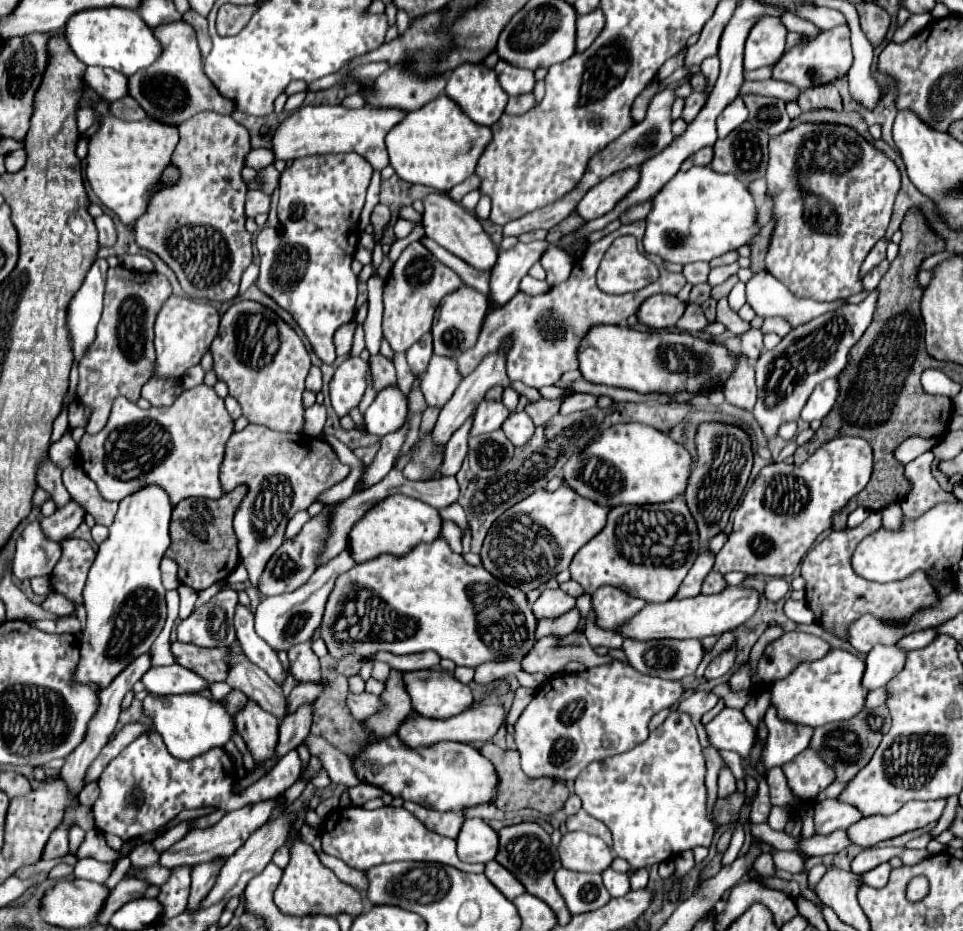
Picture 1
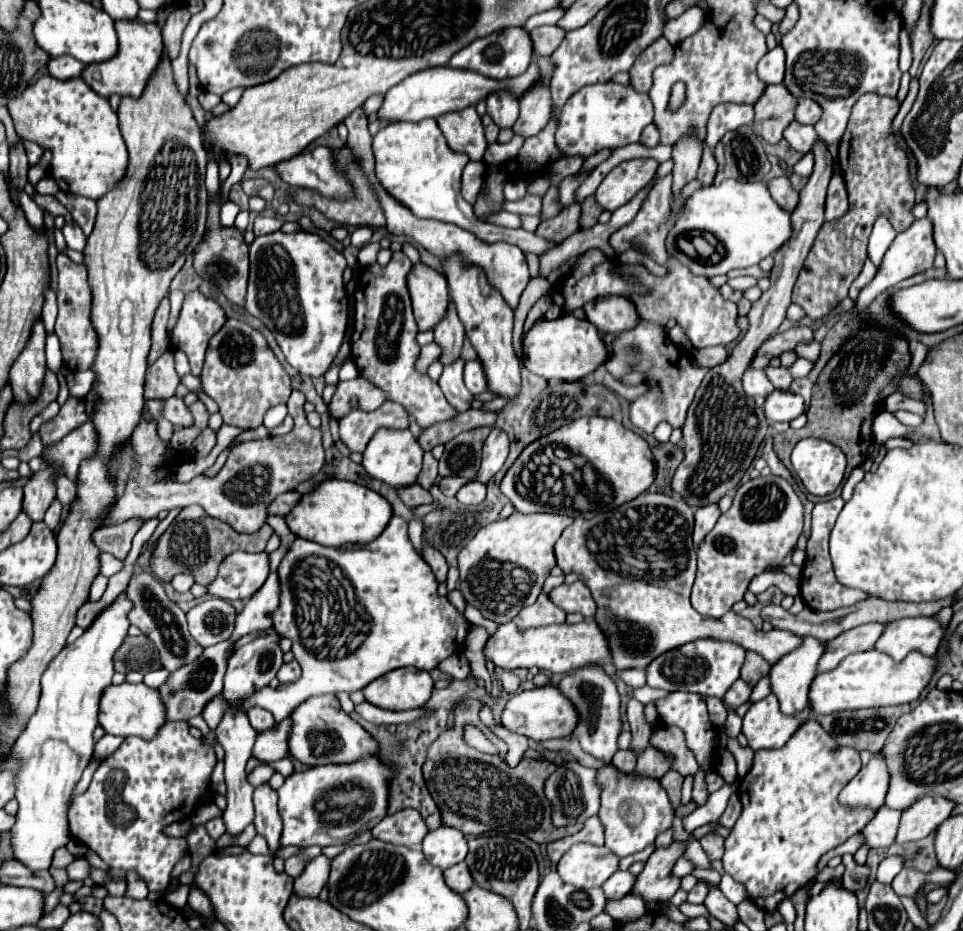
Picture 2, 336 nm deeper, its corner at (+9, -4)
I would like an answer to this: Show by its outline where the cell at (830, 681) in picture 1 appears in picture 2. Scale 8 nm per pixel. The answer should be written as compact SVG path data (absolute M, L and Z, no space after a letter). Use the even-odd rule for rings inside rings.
M877 650L849 654L837 668L825 674L817 674L809 686L809 710L819 714L833 714L841 710L861 710L861 708L881 708L895 704L909 704L919 698L921 690L931 680L935 668L935 658L925 658L917 652L909 654L905 662L895 664L887 654Z

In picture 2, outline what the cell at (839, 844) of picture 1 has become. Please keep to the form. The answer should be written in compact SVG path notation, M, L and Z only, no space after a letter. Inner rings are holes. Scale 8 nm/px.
M881 806L881 810L877 810L877 814L859 832L863 836L863 844L869 846L871 850L891 846L899 818L901 818L901 810L891 810L887 806Z

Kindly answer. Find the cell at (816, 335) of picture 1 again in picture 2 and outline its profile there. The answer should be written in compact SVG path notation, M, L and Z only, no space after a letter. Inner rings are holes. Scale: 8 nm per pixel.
M921 218L921 220L915 220L907 230L899 232L897 238L893 240L893 244L889 246L889 250L885 252L883 260L881 260L881 266L877 268L873 280L859 292L857 300L853 302L853 312L855 314L861 314L863 310L867 310L871 306L871 302L883 294L885 290L889 290L891 286L911 278L913 274L919 274L927 268L933 266L933 258L935 258L935 252L937 248L933 246L933 234L931 234L931 226L929 226L929 220L927 218Z

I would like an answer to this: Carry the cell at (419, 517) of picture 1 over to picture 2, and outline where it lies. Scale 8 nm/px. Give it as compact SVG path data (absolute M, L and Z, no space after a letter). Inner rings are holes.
M325 480L311 494L305 494L297 510L287 514L287 524L299 538L313 540L329 548L341 548L349 544L373 542L387 528L391 516L391 504L371 488L345 480Z

